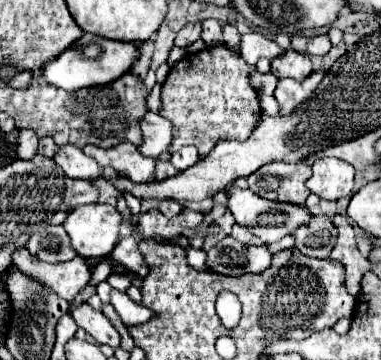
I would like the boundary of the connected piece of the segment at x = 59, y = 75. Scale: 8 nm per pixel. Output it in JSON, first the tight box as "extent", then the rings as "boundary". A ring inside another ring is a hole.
{"extent":[41,34,141,92],"boundary":[[[83,34],[83,38],[79,38],[69,50],[65,50],[65,54],[55,58],[53,62],[47,62],[47,68],[41,70],[41,76],[47,80],[47,84],[73,92],[87,86],[101,86],[101,84],[115,82],[117,78],[121,78],[133,68],[139,56],[141,56],[139,46],[133,42],[119,42],[119,40],[95,36],[95,34]],[[89,44],[91,44],[91,58],[87,52]]]}

